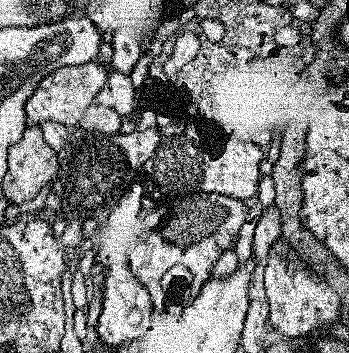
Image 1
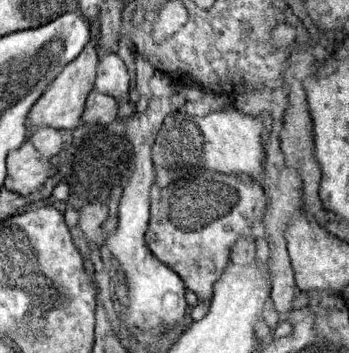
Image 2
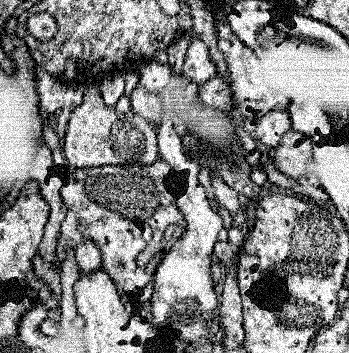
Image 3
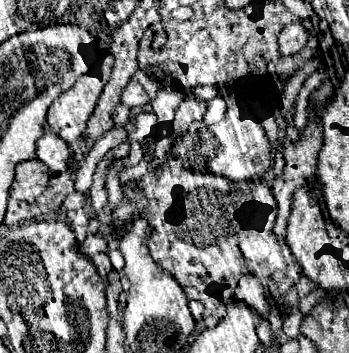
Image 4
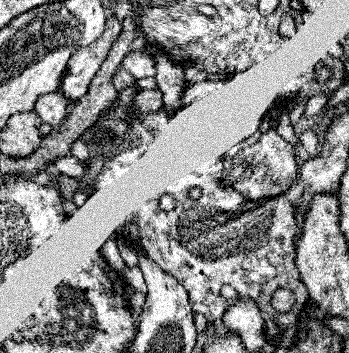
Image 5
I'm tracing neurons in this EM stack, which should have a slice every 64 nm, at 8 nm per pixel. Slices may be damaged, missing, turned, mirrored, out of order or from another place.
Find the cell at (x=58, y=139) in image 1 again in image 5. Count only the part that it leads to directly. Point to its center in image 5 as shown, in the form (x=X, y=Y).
(x=51, y=105)

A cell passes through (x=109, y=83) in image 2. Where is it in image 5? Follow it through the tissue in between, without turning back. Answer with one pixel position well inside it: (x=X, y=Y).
(x=140, y=65)

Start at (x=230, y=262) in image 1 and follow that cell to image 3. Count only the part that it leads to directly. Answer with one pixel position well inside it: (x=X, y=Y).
(x=87, y=257)

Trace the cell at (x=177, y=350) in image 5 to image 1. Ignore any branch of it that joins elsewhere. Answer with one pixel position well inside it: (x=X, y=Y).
(x=126, y=315)

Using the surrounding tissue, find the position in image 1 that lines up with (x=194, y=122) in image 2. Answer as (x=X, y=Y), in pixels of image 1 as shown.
(x=192, y=144)

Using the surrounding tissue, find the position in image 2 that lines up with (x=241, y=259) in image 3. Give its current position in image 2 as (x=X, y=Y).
(x=90, y=276)

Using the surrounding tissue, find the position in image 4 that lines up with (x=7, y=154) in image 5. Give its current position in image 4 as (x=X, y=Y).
(x=15, y=200)

